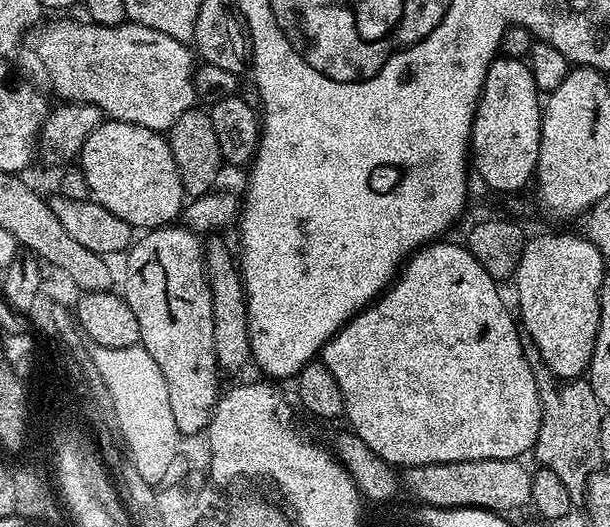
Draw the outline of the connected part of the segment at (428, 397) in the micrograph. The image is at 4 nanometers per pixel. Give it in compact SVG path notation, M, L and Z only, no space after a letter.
M439 239L423 248L415 250L410 257L407 258L405 264L400 268L397 276L392 280L391 284L379 294L378 298L371 302L367 308L363 309L357 316L351 318L347 324L340 327L331 338L327 340L323 347L321 360L325 367L329 367L329 371L333 371L333 379L337 379L337 387L341 387L341 395L345 399L345 421L348 421L350 428L361 438L374 453L381 459L388 461L390 465L396 467L410 467L412 465L428 465L429 463L449 463L450 461L480 461L481 459L509 459L510 461L522 458L522 453L530 454L535 448L535 440L539 434L541 427L541 419L543 418L543 408L539 402L539 388L535 382L533 371L529 367L529 363L523 354L523 337L521 336L520 326L517 324L516 318L507 310L507 305L503 302L503 297L499 294L500 286L489 275L489 271L485 271L485 267L481 267L481 263L477 263L477 259L462 244L454 245L448 239Z

